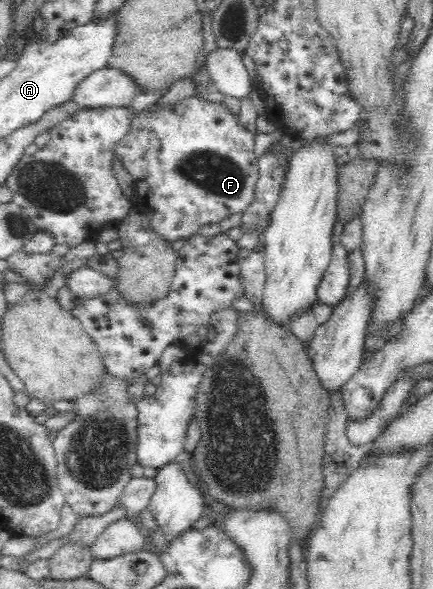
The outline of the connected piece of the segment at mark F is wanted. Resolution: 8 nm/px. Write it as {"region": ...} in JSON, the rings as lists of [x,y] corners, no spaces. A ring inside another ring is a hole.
{"region":[[[196,94],[192,97],[186,97],[176,101],[176,103],[152,103],[149,107],[146,107],[142,113],[133,113],[133,117],[130,123],[129,131],[126,136],[116,145],[114,145],[114,158],[118,159],[122,163],[122,167],[130,173],[132,177],[132,187],[134,193],[136,193],[136,203],[140,205],[142,213],[148,218],[148,226],[154,230],[154,233],[158,234],[160,238],[165,242],[172,243],[172,241],[178,241],[178,239],[188,239],[193,235],[198,234],[198,229],[202,225],[208,225],[208,223],[219,223],[228,215],[234,213],[242,213],[254,199],[254,187],[259,178],[259,160],[254,153],[254,138],[252,135],[246,132],[237,121],[237,115],[233,114],[226,108],[223,103],[211,102],[209,100],[198,97]]]}

